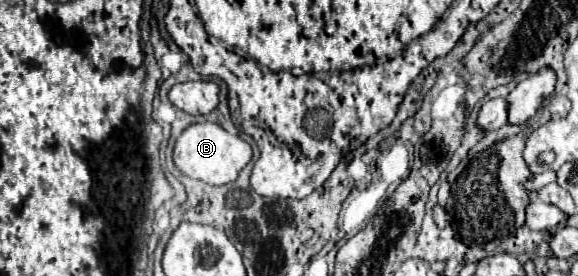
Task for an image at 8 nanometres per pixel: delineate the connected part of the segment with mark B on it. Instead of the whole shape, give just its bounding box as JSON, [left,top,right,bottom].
[174,122,252,186]

